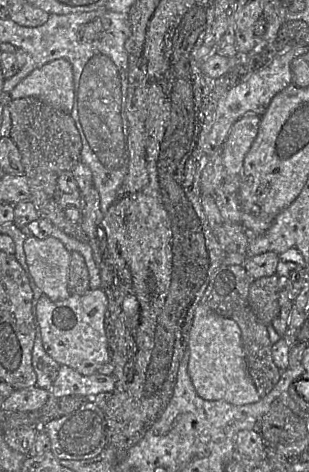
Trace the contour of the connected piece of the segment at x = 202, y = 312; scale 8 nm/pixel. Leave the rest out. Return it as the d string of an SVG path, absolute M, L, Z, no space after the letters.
M200 304L196 311L187 343L188 375L197 395L209 401L225 401L241 406L261 399L249 376L238 324Z

